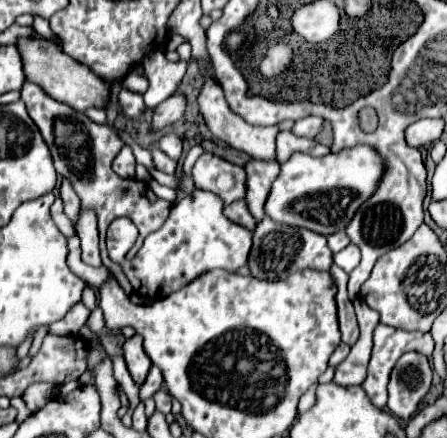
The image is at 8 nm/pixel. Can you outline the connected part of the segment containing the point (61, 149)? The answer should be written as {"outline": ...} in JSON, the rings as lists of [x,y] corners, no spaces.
{"outline":[[[28,81],[22,87],[22,101],[26,103],[26,109],[32,117],[32,121],[38,125],[38,129],[40,129],[40,133],[42,133],[48,149],[50,149],[56,173],[72,183],[72,189],[76,191],[82,209],[92,209],[98,217],[102,263],[112,271],[112,275],[116,277],[116,281],[120,283],[124,293],[132,295],[132,285],[124,277],[122,267],[116,265],[106,253],[106,245],[104,245],[106,227],[118,217],[128,217],[134,221],[134,225],[138,227],[138,239],[126,255],[126,259],[132,259],[138,253],[144,237],[152,231],[158,231],[164,225],[164,221],[168,219],[168,213],[170,213],[170,203],[164,199],[158,199],[146,183],[136,181],[136,179],[134,181],[132,179],[120,179],[112,171],[110,165],[112,165],[116,153],[124,147],[124,141],[120,139],[118,131],[112,129],[108,123],[104,123],[104,125],[94,123],[84,111],[76,111],[70,105],[64,105],[64,103],[52,99],[38,85],[28,83]]]}

